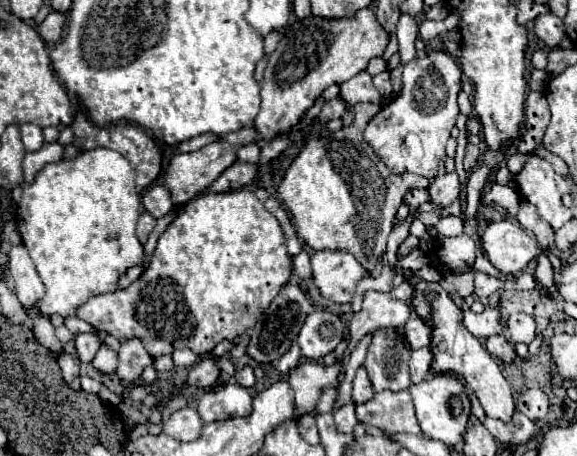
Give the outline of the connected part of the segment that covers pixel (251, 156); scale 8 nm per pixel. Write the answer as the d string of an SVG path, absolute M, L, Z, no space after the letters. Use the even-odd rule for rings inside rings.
M255 143L241 145L237 149L237 159L247 161L247 163L257 163L259 161L259 145L255 145Z

